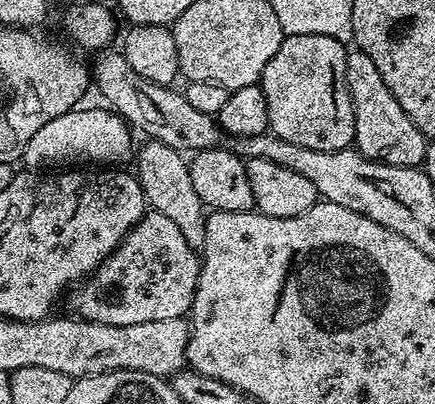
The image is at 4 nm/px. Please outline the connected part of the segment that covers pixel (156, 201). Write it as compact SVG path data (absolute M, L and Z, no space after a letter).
M149 140L144 144L146 146L142 150L140 147L135 154L135 159L137 158L135 177L145 190L146 203L156 213L167 216L167 220L175 220L179 232L183 232L183 240L187 240L187 244L191 244L193 250L204 251L207 240L205 227L207 208L199 200L195 187L191 185L191 172L186 155L162 142Z

